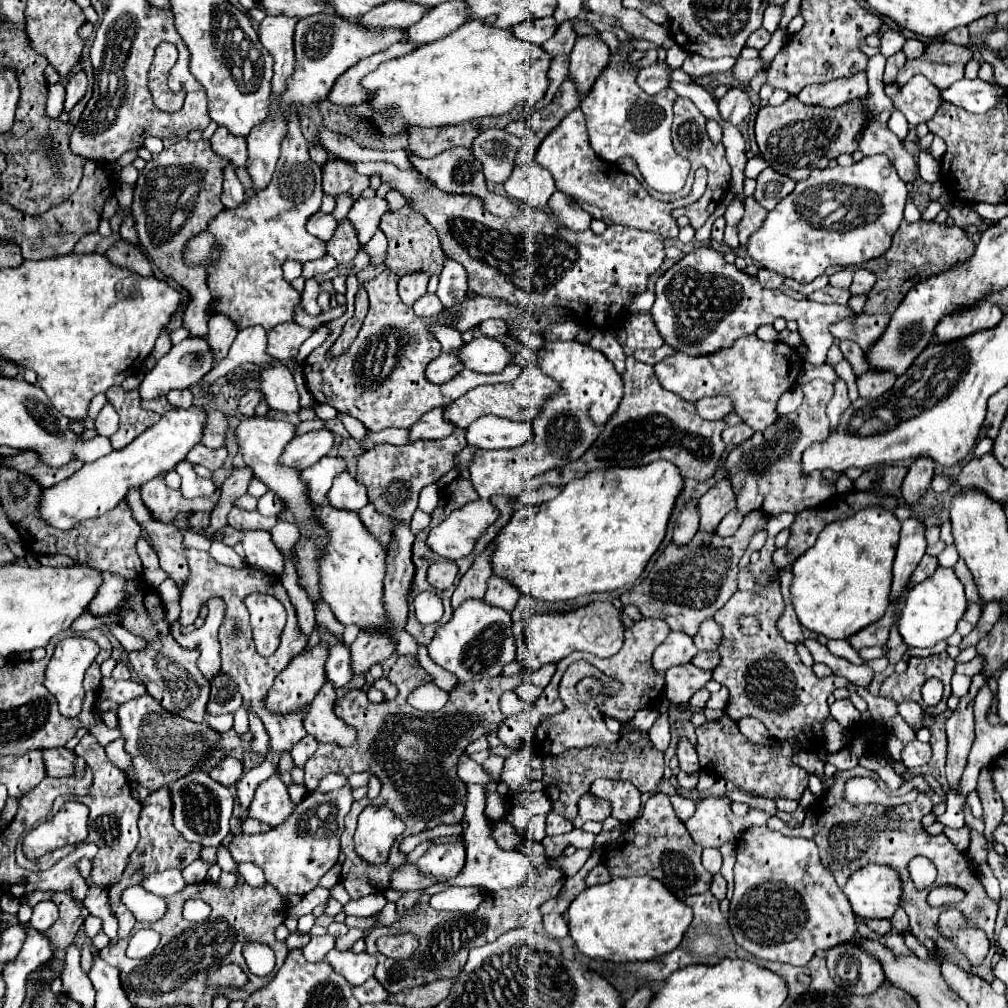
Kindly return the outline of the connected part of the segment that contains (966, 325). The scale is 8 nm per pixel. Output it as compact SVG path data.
M985 299L969 311L961 311L959 315L955 313L945 317L935 329L937 343L959 341L959 339L965 339L967 335L973 335L975 331L991 329L995 327L995 323L999 323L1001 317L1003 313L999 311L999 307L995 307L989 299Z

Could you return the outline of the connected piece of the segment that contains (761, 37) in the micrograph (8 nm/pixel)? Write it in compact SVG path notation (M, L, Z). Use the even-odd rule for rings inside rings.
M759 29L759 31L755 31L755 33L747 39L747 47L761 51L761 49L769 43L769 39L771 39L771 35L769 35L765 29Z

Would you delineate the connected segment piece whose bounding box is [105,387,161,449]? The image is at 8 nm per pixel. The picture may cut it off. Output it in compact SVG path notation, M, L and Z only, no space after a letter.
M111 387L105 393L105 397L107 397L107 403L111 403L119 413L119 431L111 437L113 449L127 447L147 427L151 427L161 419L159 413L153 413L141 407L141 399L137 391L127 393L121 387Z

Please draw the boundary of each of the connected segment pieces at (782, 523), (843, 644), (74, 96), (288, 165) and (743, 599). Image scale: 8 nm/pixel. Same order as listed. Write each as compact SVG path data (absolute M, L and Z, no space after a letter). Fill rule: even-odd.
M784 512L778 515L769 517L767 521L767 531L769 531L769 537L775 539L775 535L783 529L789 528L795 519L795 514Z
M827 641L827 647L829 647L829 651L831 651L833 655L843 657L843 659L847 659L847 661L853 663L853 665L861 665L864 663L859 653L857 653L847 641Z
M75 71L75 73L69 77L67 87L65 87L65 89L67 89L67 95L65 95L63 111L69 113L69 111L77 105L77 101L83 99L85 87L87 87L87 77L85 77L85 73L83 73L83 71Z
M289 113L285 121L287 135L281 143L281 157L269 187L247 197L237 209L223 209L203 233L185 245L185 263L207 267L207 285L215 301L215 313L227 315L237 329L263 325L271 331L281 323L293 321L301 293L287 281L281 281L279 267L287 259L311 261L327 255L325 243L305 229L307 219L321 207L321 169L317 165L309 167L309 143L301 135L299 117ZM213 247L221 249L217 259L211 259Z
M773 577L763 591L737 591L725 605L727 615L723 617L723 609L719 609L713 619L723 627L723 639L719 643L721 661L713 671L713 679L729 689L729 703L725 713L737 723L743 717L759 719L771 737L779 741L787 741L797 749L811 751L823 739L823 725L829 719L827 697L839 689L847 687L847 679L837 675L819 679L815 673L805 667L797 655L795 645L787 643L777 629L777 621L783 615L785 603L781 595L779 577ZM741 613L753 615L761 621L761 633L757 637L745 637L739 631L737 617ZM751 695L757 705L751 705Z

